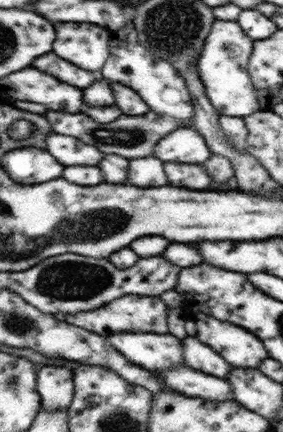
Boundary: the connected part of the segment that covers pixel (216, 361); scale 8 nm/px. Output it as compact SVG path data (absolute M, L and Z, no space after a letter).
M187 337L181 342L185 345L185 349L183 349L185 351L185 366L223 379L229 377L229 373L233 372L233 365L227 363L223 356L217 355L209 347L201 345L197 339Z

